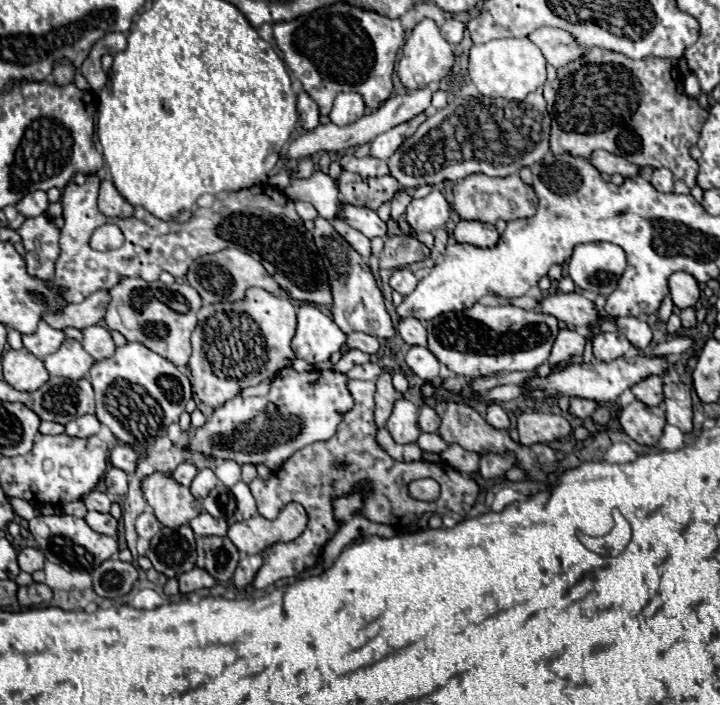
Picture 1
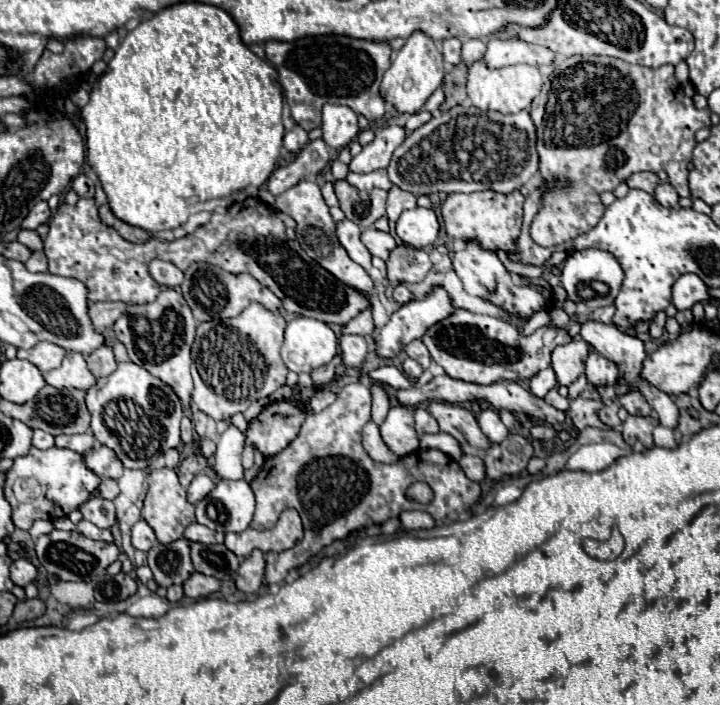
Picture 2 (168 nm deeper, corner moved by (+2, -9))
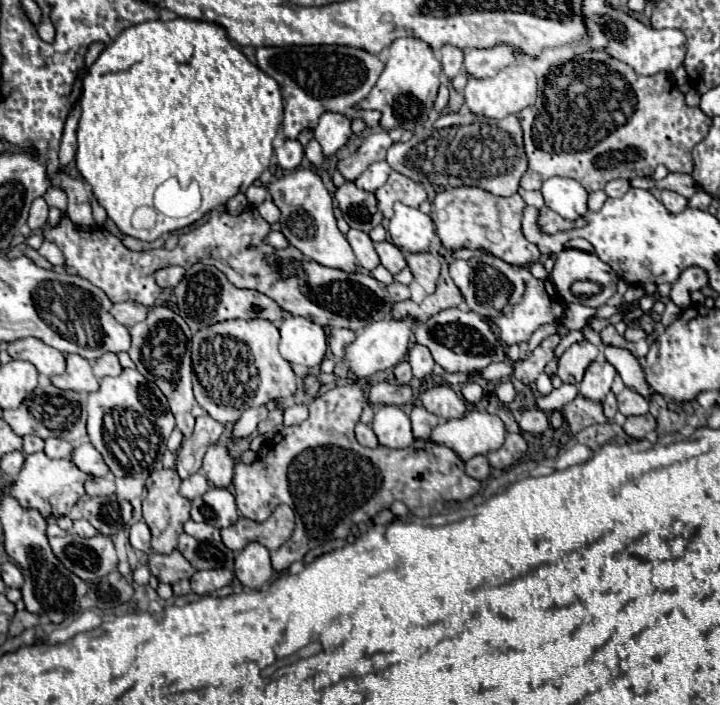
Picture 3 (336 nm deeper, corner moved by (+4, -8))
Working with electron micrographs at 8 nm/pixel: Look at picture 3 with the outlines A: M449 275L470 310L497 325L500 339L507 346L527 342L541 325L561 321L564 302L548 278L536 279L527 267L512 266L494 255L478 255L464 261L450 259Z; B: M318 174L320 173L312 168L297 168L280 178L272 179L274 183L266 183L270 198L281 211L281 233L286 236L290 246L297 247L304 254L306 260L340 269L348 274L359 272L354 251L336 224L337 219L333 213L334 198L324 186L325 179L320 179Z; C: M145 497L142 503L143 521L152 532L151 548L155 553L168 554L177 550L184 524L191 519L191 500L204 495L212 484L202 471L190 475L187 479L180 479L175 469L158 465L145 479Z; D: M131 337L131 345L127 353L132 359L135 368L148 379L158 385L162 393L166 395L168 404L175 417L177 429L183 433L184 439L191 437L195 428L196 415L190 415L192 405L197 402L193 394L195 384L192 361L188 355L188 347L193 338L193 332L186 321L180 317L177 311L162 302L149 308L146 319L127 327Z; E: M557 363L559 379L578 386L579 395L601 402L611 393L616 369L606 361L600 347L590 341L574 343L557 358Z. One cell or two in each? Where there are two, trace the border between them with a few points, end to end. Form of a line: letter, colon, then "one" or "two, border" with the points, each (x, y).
A: one
B: one
C: two, border (183, 480), (180, 483), (179, 492), (190, 500)
D: one
E: two, border (600, 354), (585, 368), (578, 386)

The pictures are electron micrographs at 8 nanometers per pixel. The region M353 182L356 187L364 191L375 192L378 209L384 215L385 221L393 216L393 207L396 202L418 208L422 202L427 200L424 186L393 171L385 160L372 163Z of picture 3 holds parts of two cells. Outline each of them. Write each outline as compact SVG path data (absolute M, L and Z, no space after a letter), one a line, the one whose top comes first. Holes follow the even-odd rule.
M378 161L377 163L372 163L353 182L356 184L356 187L364 189L364 191L376 192L376 190L379 190L380 187L388 182L388 176L390 176L390 172L392 171L387 161Z
M390 172L388 182L375 192L376 199L378 199L378 209L384 215L385 221L393 216L393 207L396 202L414 208L418 208L422 202L425 202L427 193L423 187L412 182L412 179L404 178L401 173Z

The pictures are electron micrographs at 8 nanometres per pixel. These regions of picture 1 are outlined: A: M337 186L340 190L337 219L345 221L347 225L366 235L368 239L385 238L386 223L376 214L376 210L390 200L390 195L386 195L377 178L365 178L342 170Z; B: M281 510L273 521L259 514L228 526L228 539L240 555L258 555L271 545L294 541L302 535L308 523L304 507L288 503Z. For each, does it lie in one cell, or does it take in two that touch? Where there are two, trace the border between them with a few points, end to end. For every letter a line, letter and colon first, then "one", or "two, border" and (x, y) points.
A: two, border (340, 202), (367, 206), (375, 210)
B: one

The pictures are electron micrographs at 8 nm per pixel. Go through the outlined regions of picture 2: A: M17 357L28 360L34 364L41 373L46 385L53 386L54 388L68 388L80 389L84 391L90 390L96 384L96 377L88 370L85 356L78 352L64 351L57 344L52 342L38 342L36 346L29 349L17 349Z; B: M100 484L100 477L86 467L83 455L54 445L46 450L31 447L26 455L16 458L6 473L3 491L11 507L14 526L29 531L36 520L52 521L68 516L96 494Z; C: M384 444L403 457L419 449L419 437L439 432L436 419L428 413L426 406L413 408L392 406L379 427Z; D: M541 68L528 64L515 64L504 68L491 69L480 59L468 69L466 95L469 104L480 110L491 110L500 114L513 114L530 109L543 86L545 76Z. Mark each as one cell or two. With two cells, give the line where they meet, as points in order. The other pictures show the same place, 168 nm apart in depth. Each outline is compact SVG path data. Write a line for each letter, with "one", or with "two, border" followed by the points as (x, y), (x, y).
A: two, border (65, 351), (60, 364), (43, 373)
B: one
C: two, border (413, 409), (414, 429), (419, 436)
D: one

